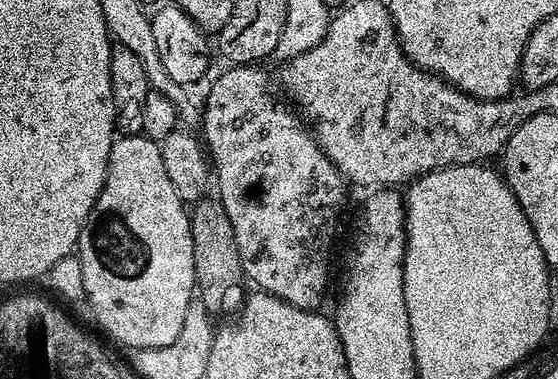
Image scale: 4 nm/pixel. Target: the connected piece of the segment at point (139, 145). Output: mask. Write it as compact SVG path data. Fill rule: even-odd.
M140 128L117 130L107 144L103 184L81 225L75 256L83 268L84 309L89 309L90 316L111 337L133 350L152 352L163 348L183 328L187 304L199 282L192 215L186 193L175 184L171 172L167 172L160 141Z

